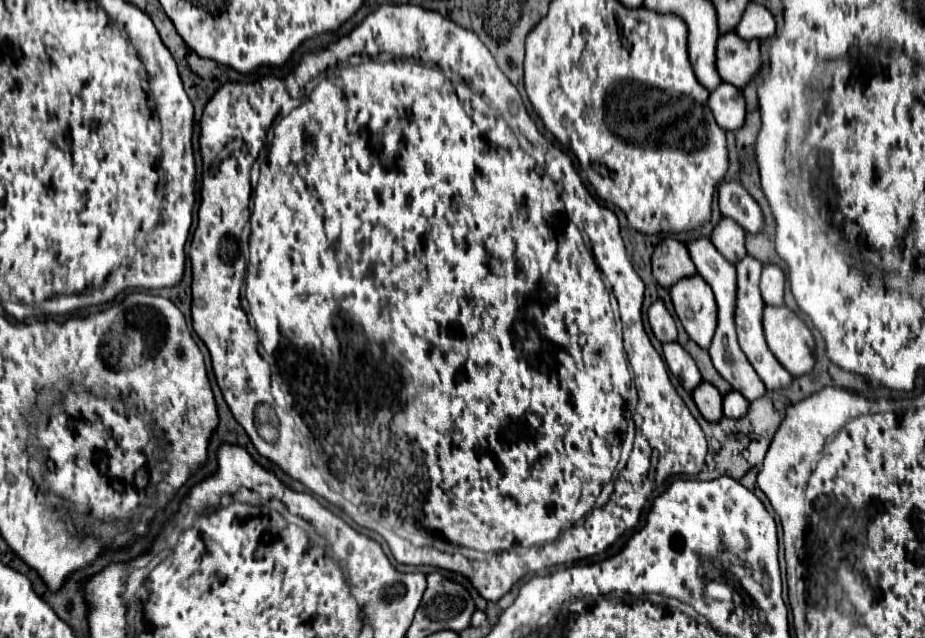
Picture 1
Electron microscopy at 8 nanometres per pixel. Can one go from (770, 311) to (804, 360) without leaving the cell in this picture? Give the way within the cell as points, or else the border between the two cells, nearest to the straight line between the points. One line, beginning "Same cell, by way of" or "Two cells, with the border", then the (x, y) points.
Same cell, by way of (796, 340)

